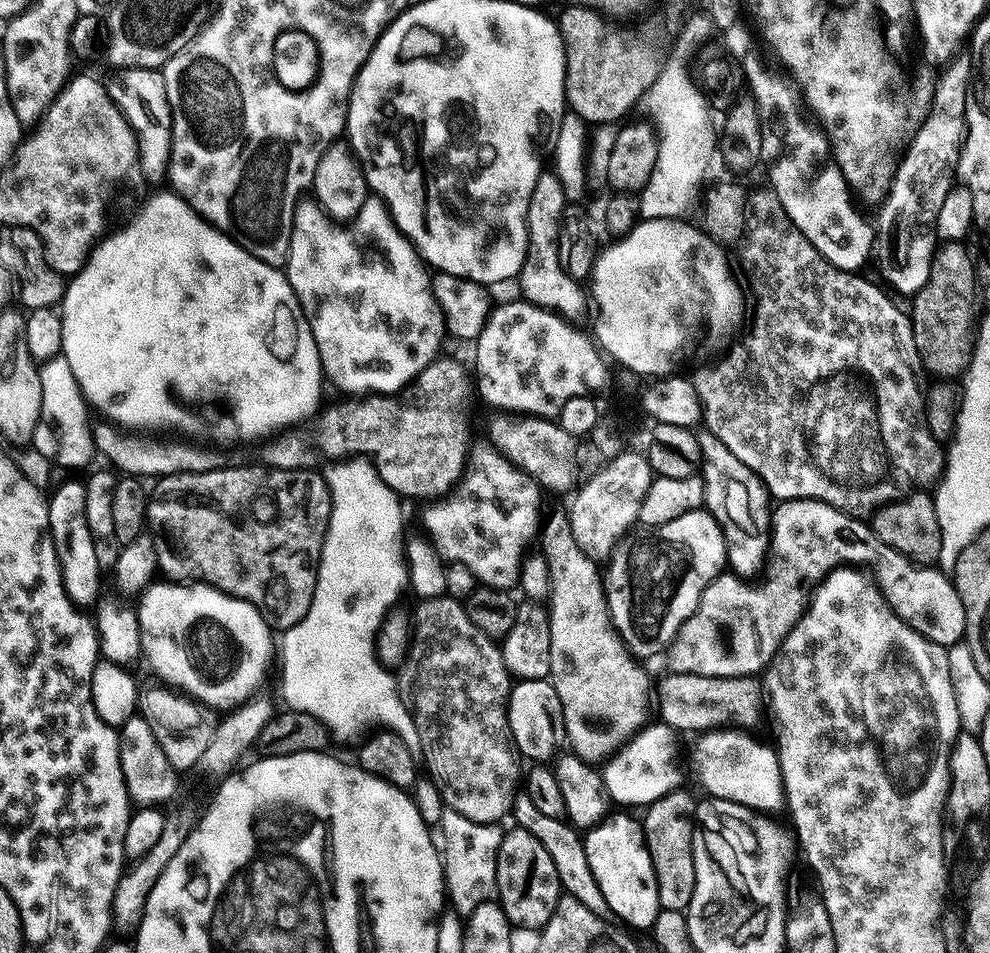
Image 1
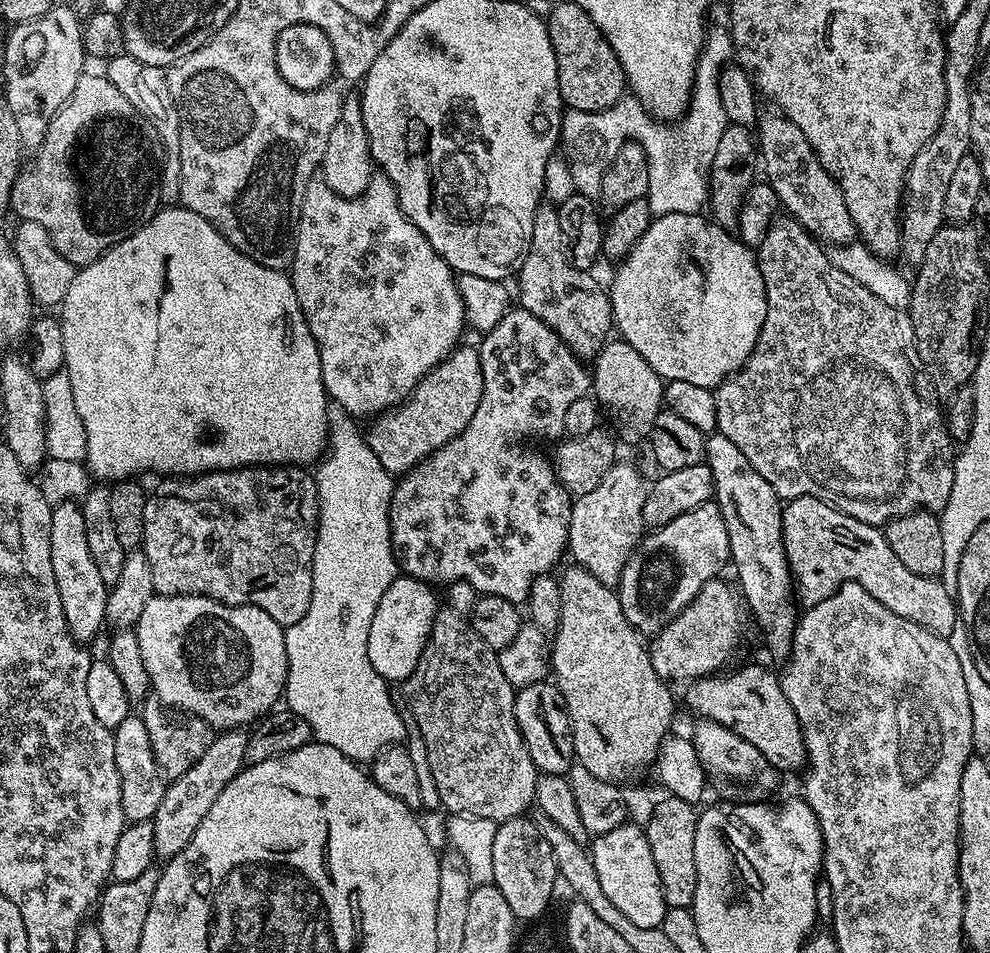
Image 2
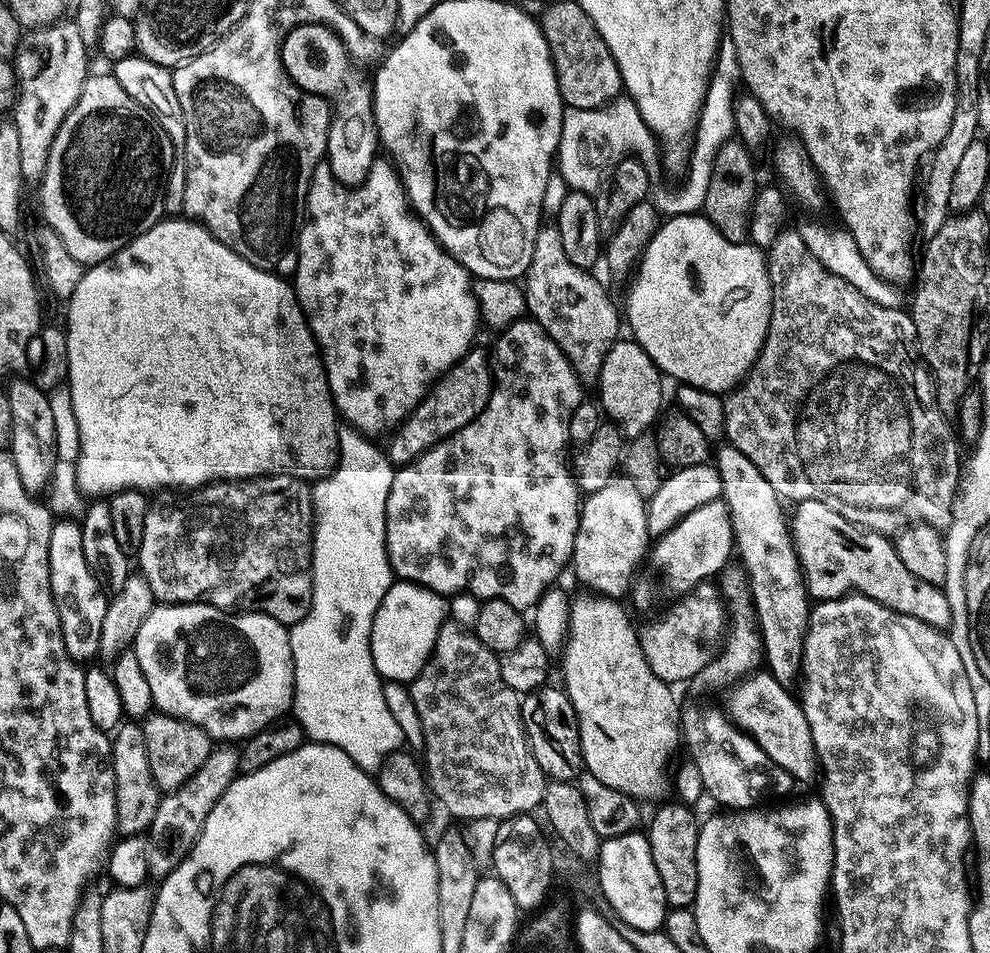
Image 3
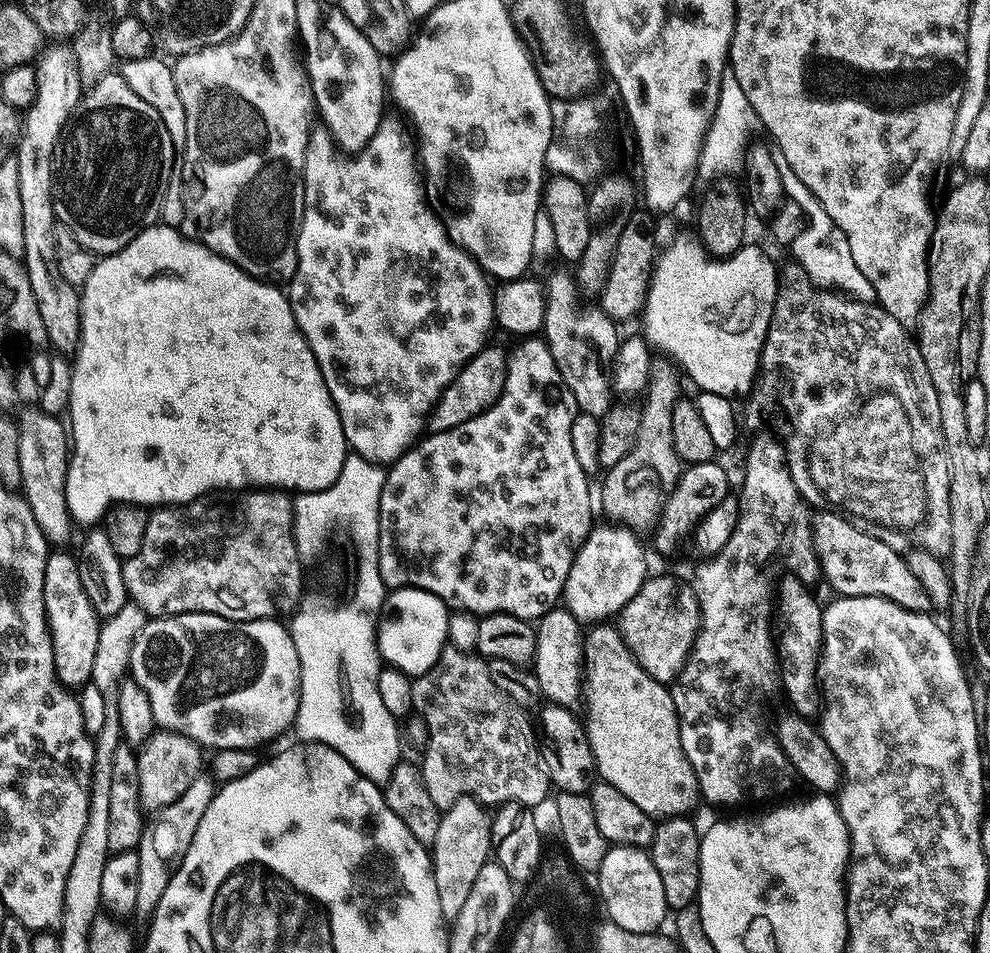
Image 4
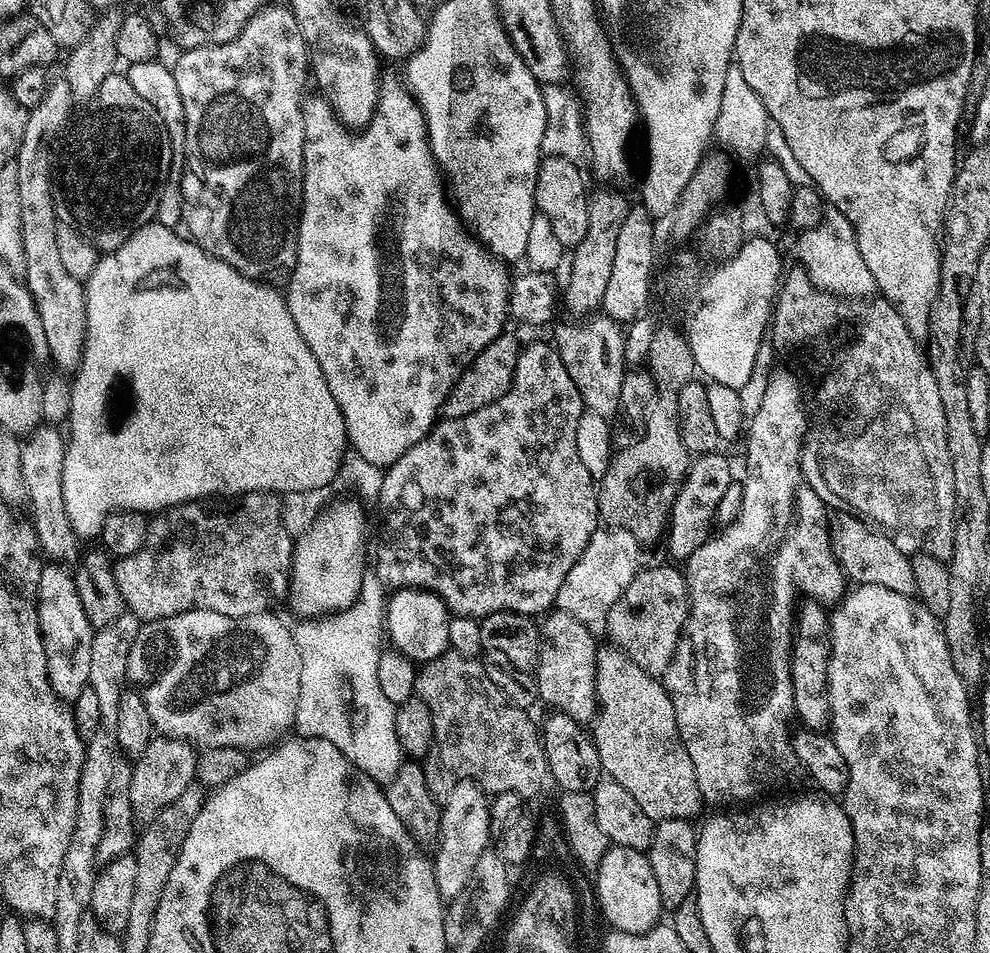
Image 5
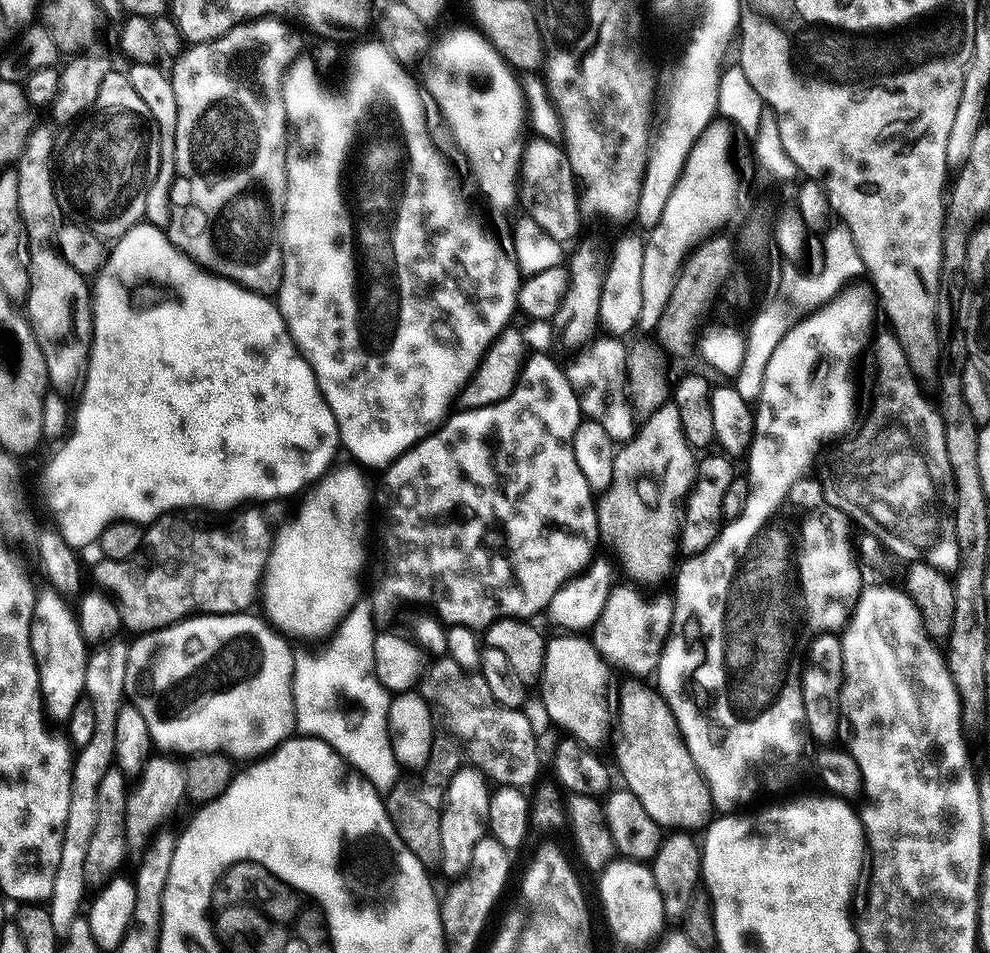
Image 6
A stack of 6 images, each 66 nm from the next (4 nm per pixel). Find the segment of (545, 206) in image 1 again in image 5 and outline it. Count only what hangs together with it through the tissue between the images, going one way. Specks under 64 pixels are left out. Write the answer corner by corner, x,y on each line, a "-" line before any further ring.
599,319
570,333
558,344
558,351
585,409
599,416
612,418
612,415
620,412
620,395
626,371
625,333
617,321

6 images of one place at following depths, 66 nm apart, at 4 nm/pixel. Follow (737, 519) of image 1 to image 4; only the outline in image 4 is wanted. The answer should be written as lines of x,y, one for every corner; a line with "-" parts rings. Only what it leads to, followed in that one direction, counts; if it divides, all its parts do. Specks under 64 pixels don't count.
788,574
780,592
785,596
784,612
788,615
788,629
784,632
782,652
782,692
792,703
791,711
797,716
812,718
822,707
822,693
818,683
818,661
822,643
822,604
808,596
809,585
795,575

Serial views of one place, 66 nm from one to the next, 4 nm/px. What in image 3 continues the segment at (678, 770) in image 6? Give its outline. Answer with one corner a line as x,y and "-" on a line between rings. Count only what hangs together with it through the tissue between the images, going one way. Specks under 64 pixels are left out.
584,594
581,600
572,600
572,608
568,612
568,635
564,641
562,657
564,656
564,681
562,687
567,692
570,702
574,706
574,714
578,718
578,730
580,731
580,745
582,746
582,758
587,775
598,778
602,786
614,786
614,790
622,790
622,794
631,796
637,802
644,800
656,800
660,802
668,790
670,792
670,770
668,774
668,763
672,760
672,755
676,752
676,747
682,744
682,708
676,705
676,696
673,689
665,680
659,680
650,670
648,659
644,657
644,651
640,648
640,637
637,629
632,629
632,620
628,617
626,609
620,605
621,601
616,598
609,598
599,594

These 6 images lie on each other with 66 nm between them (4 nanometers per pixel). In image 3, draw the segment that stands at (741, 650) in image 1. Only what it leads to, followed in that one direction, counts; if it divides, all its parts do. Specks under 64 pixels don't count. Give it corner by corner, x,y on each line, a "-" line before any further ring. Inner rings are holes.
820,498
801,499
795,505
796,513
790,516
792,545
804,571
809,597
819,602
859,594
898,614
918,618
926,622
929,628
947,629
950,602
946,602
943,587
914,578
914,574
902,566
896,545
887,535
847,521
831,503
823,502
828,503
-
708,582
697,584
683,598
677,599
673,608
666,609
657,620
652,620
644,629
639,629
640,648
648,659
650,670
654,670
658,679
665,680
670,686
677,686
691,676
692,679
699,677
710,659
709,653
704,653
704,644
714,643
716,635
717,640
721,635
726,622
726,610
718,597
717,589
712,589
712,586

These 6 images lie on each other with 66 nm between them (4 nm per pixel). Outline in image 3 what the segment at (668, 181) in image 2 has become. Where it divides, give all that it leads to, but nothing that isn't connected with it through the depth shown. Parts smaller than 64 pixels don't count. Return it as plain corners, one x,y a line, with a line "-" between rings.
723,35
718,46
718,52
716,59
714,59
714,66
712,68
712,74
710,76
710,84
708,86
707,94
705,96
705,102
701,108
700,116
696,124
696,129
692,135
692,141
690,144
690,151
688,154
688,161
686,164
686,182
684,188
680,188
670,194
660,194
654,198
654,203
657,209
665,215
691,215
701,211
703,209
703,202
706,198
706,190
708,190
708,184
710,182
712,174
713,160
721,146
728,142
735,135
734,126
734,103
736,101
736,93
734,90
738,88
738,81
740,80
740,67
738,66
737,50
734,47
734,42
731,35

